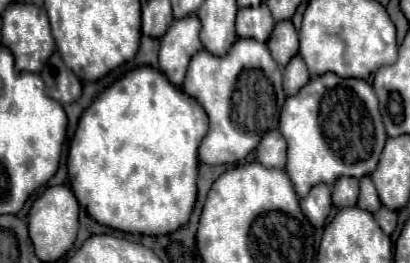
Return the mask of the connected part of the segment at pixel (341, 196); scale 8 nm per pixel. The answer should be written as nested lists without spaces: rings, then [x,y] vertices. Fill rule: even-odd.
[[[343,177],[333,185],[333,205],[335,207],[353,207],[359,197],[359,179]]]

